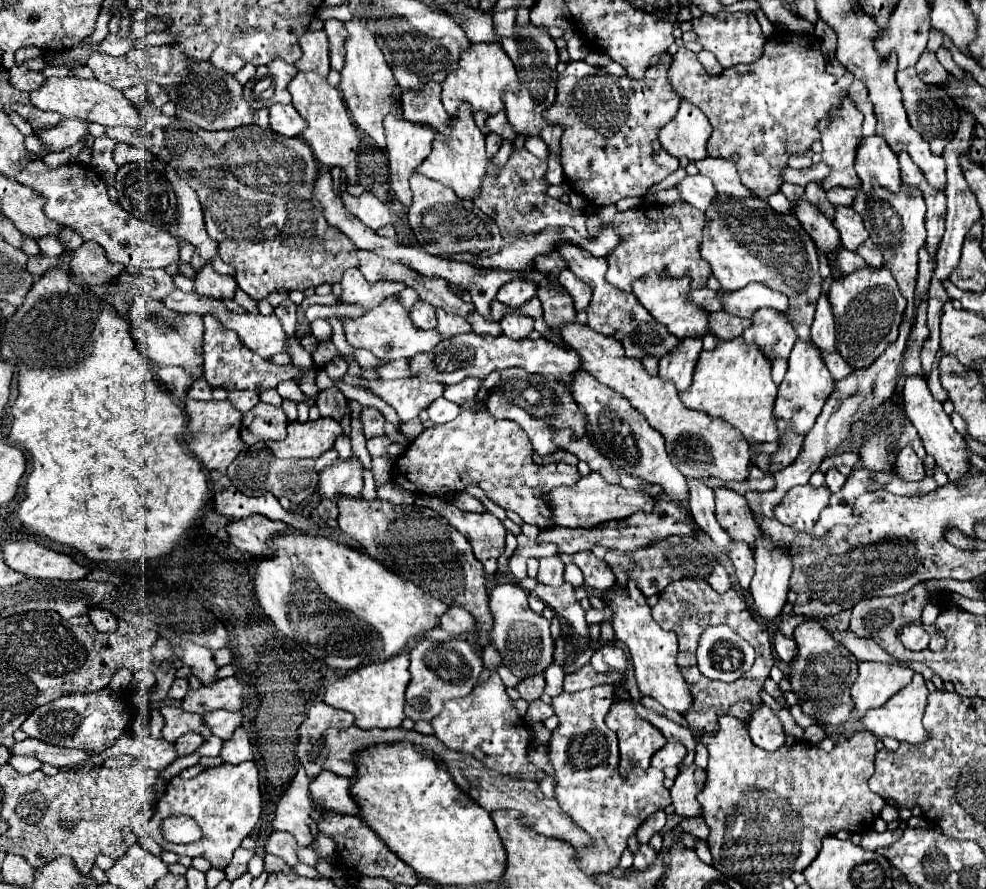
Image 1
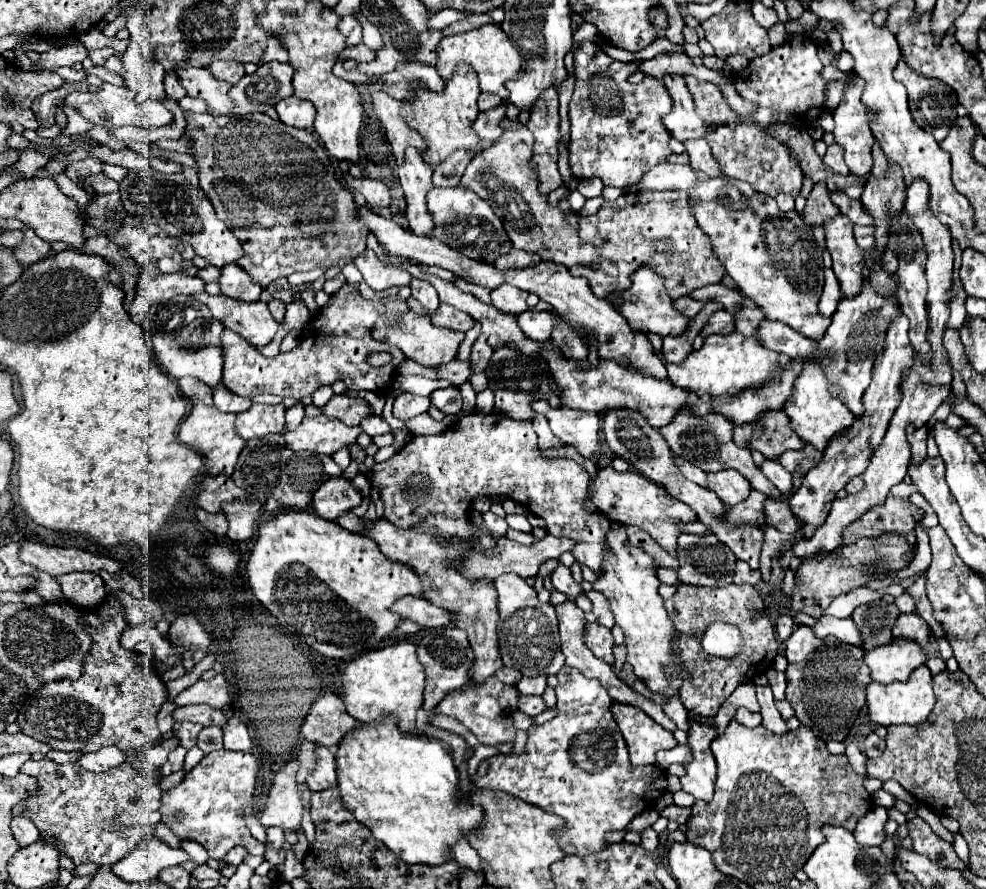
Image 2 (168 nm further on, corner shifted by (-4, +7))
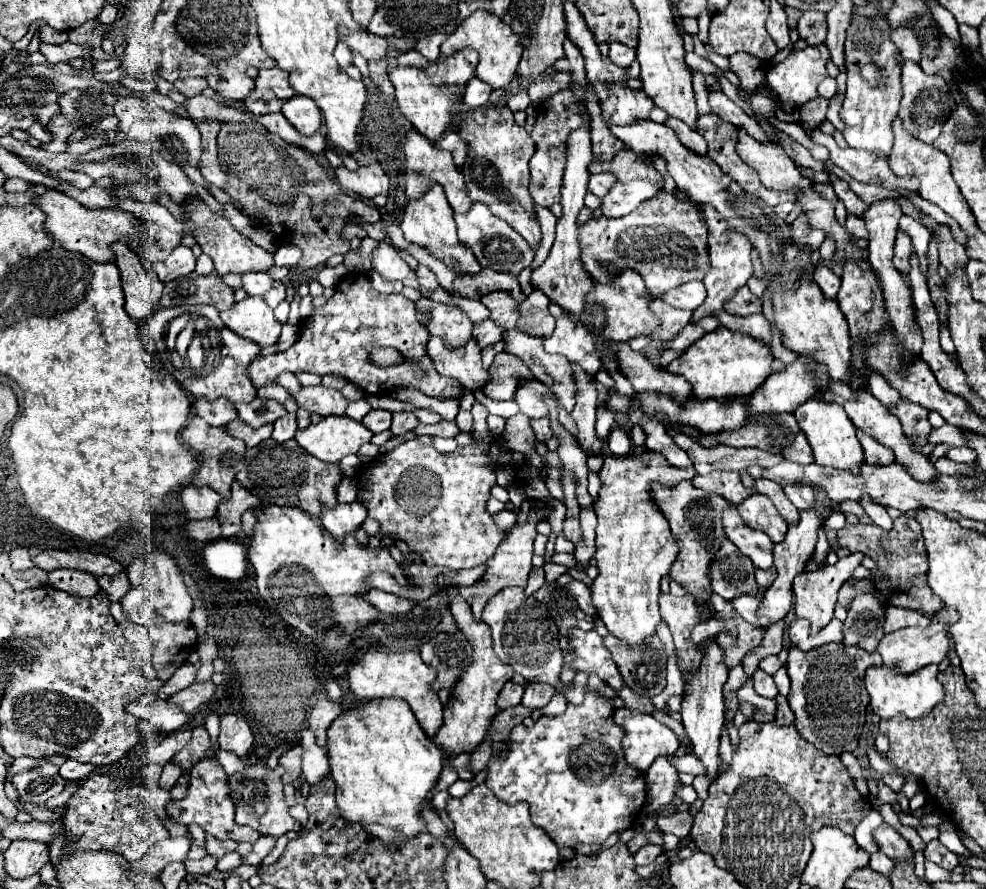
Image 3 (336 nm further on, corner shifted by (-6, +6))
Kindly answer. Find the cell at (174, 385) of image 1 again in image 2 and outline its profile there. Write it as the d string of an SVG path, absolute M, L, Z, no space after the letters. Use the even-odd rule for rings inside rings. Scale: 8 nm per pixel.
M182 378L178 380L178 386L180 390L184 392L186 398L190 398L192 402L204 402L204 404L210 404L212 406L212 388L202 384L200 380L194 380L194 378Z

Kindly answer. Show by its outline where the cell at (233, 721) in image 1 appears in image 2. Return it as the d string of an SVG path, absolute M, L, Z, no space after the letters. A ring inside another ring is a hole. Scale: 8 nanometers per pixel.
M198 704L198 706L182 706L182 708L176 708L172 712L172 718L176 724L180 724L182 720L188 720L188 722L198 722L202 726L222 726L228 718L222 710L216 710L216 708L210 708L206 704Z

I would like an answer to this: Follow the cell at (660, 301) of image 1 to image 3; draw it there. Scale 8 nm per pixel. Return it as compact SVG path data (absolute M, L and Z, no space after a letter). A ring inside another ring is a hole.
M624 269L618 273L616 281L612 285L598 285L590 293L588 301L600 301L606 307L606 327L604 327L604 337L612 337L614 341L628 341L638 335L650 335L652 331L660 329L660 319L652 315L650 311L650 297L646 293L644 279L640 273L632 269Z

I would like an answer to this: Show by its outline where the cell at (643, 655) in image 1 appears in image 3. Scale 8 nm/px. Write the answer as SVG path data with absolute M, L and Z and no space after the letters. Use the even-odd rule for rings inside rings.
M646 451L640 457L604 455L604 465L600 471L602 489L594 507L598 515L598 577L592 583L592 603L596 605L598 617L604 621L608 631L626 641L630 647L642 645L644 639L656 633L656 627L662 621L658 613L660 579L668 575L670 565L678 555L678 545L668 529L668 521L660 515L648 495L650 485L652 481L662 485L678 485L678 481L692 477L694 469L674 469L656 451Z

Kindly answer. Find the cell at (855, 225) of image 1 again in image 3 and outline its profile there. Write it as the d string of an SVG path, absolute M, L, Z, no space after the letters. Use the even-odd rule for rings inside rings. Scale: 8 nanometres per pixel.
M830 175L830 177L832 177L832 187L836 191L836 197L846 205L846 211L852 213L852 215L856 215L856 217L862 217L868 205L848 187L846 181L842 181L842 179L834 177L834 175Z

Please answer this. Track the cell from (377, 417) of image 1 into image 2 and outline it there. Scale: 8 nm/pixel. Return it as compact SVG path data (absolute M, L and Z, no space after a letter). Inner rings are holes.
M334 394L320 410L330 420L342 420L348 426L360 424L370 414L368 404L362 398L354 398L348 394Z

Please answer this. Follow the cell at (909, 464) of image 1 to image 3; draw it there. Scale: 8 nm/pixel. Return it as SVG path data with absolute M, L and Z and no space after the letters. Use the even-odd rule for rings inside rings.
M904 401L898 407L890 409L890 413L894 413L900 419L904 433L908 437L912 437L916 441L916 445L920 445L920 447L926 445L928 433L932 431L932 425L928 423L928 409L916 405L916 403Z

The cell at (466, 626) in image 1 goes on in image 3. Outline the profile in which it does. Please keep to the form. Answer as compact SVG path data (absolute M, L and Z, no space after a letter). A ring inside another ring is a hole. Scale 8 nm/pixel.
M372 589L372 593L366 593L368 601L372 601L372 605L378 611L390 613L390 615L400 615L400 613L410 613L412 611L412 601L406 601L402 597L396 597L392 593L380 591L380 589Z

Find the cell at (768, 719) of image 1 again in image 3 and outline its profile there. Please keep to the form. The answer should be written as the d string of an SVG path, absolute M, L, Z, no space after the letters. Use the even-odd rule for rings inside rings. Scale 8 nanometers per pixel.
M756 669L756 673L752 675L752 681L754 681L754 689L758 695L764 695L764 697L776 697L778 695L778 689L776 689L772 677L768 673L764 673L762 669Z

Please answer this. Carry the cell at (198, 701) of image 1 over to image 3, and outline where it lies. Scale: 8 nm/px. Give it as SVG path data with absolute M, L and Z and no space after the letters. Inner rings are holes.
M212 681L192 683L190 687L174 693L170 697L170 701L176 703L176 705L180 705L186 713L194 715L194 713L198 713L214 697L214 693L216 693L216 685Z

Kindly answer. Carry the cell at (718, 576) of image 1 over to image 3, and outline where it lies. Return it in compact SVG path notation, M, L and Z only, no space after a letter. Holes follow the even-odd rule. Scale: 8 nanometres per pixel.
M774 567L768 569L768 571L756 569L756 583L758 583L760 587L770 587L774 579L776 579L776 569L774 569Z

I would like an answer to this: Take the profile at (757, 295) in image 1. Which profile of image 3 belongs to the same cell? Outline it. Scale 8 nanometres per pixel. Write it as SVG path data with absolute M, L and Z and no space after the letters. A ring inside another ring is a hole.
M690 281L678 289L668 291L666 295L662 295L662 299L666 303L670 303L672 307L694 311L706 299L706 289L704 289L702 281Z

